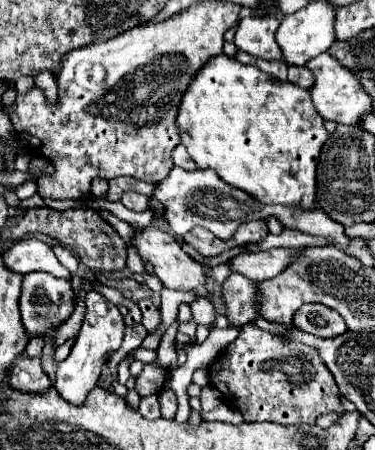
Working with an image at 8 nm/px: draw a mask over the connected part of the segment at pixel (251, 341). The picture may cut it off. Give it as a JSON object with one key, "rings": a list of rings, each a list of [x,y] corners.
{"rings":[[[248,323],[242,327],[240,335],[220,353],[220,357],[214,361],[214,367],[210,371],[212,385],[224,395],[224,401],[238,409],[244,417],[244,421],[274,421],[280,425],[314,425],[320,415],[326,413],[344,413],[344,407],[340,403],[340,391],[334,383],[334,377],[330,375],[328,367],[322,363],[320,355],[306,347],[304,343],[280,339],[276,335],[270,335],[256,325]]]}

